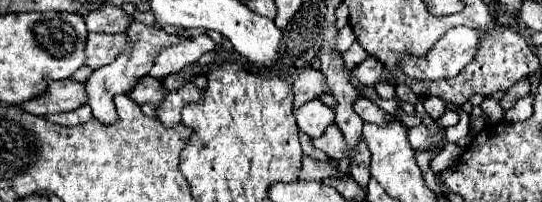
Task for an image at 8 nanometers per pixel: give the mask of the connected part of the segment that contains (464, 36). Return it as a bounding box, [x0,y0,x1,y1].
[399,27,483,79]

